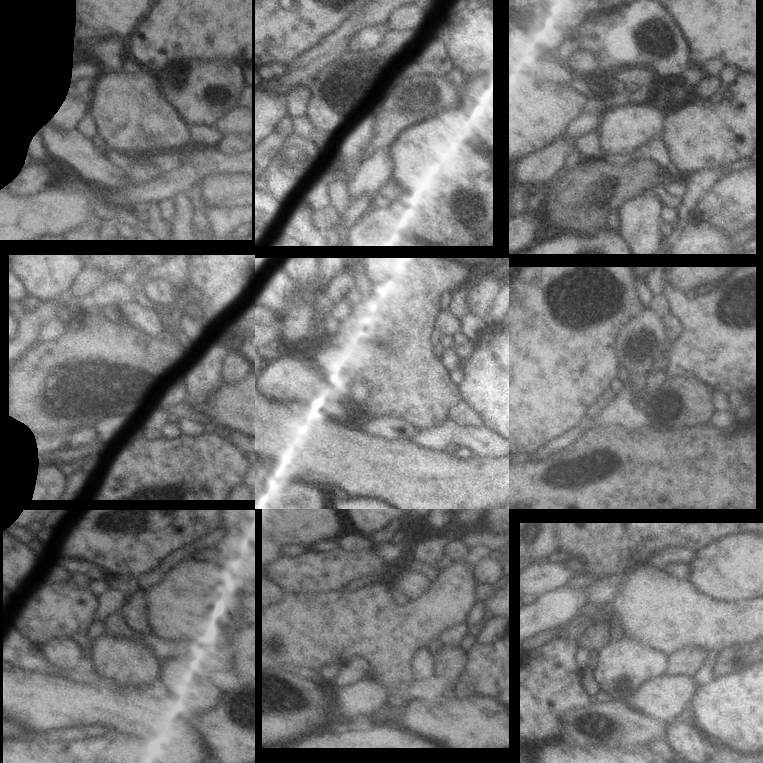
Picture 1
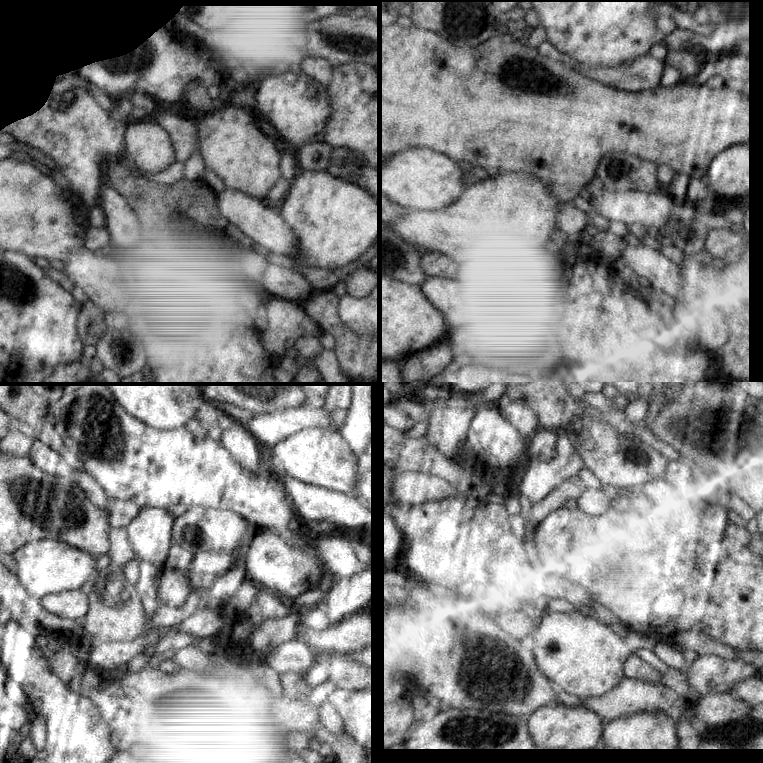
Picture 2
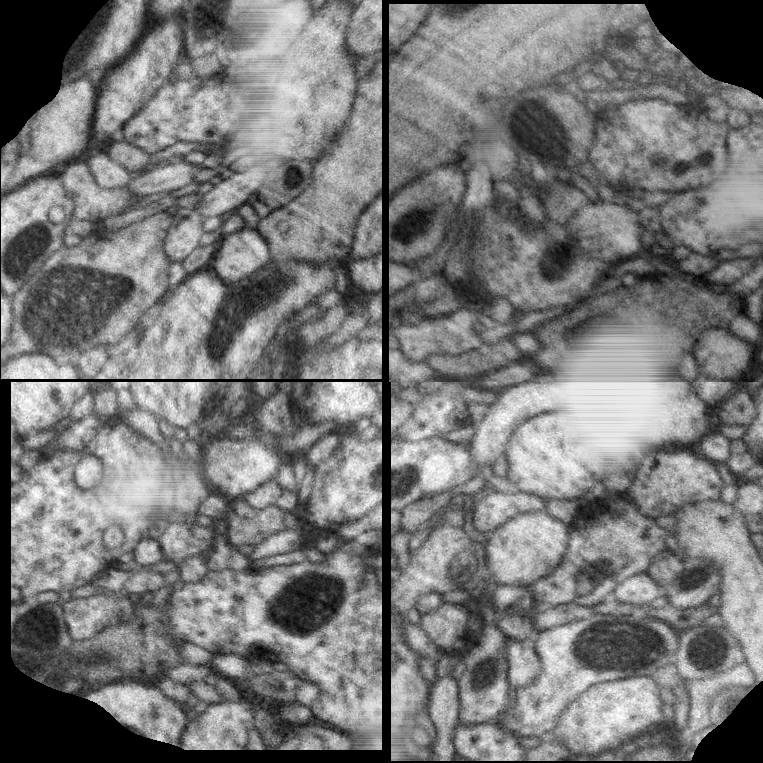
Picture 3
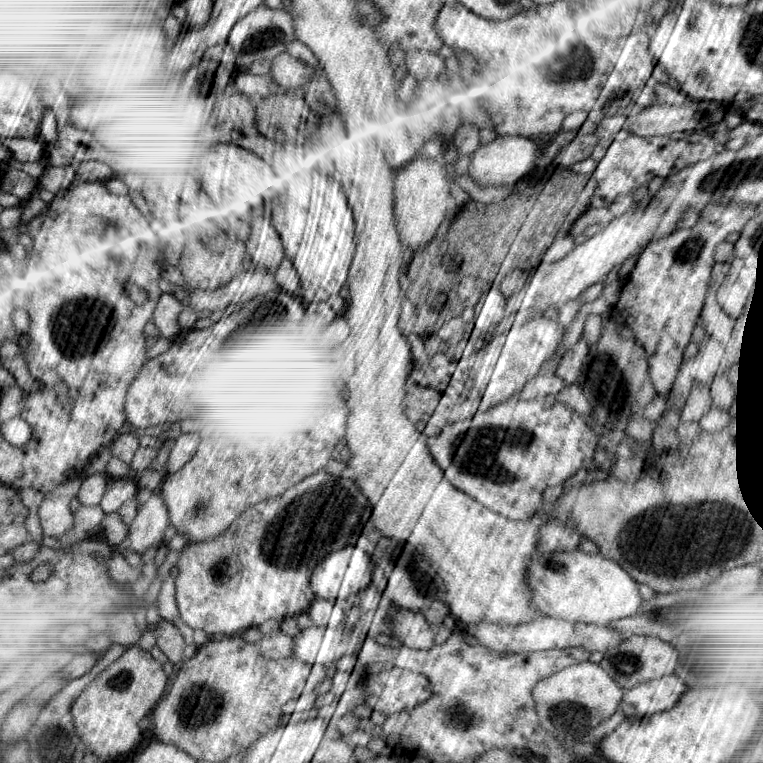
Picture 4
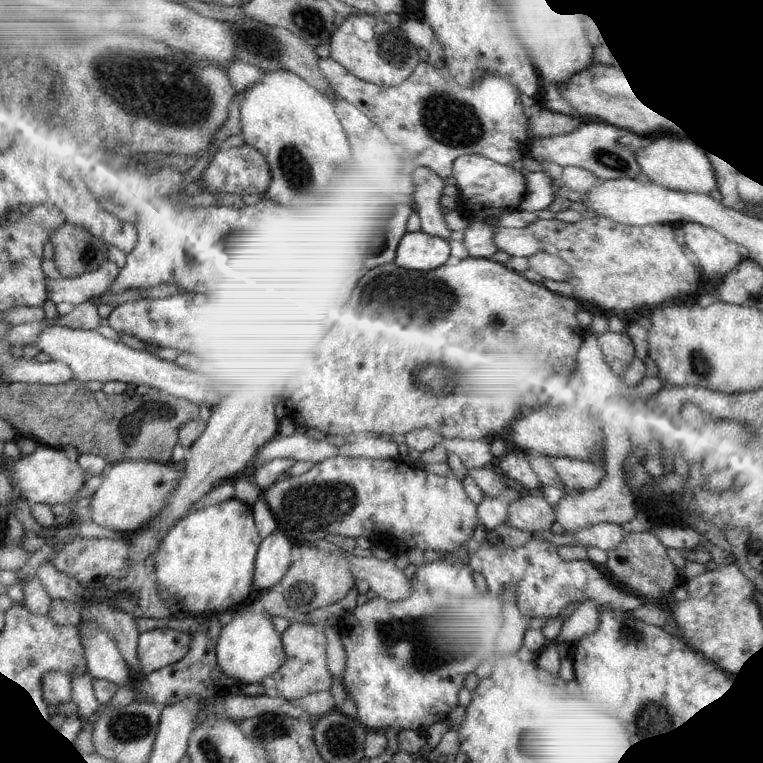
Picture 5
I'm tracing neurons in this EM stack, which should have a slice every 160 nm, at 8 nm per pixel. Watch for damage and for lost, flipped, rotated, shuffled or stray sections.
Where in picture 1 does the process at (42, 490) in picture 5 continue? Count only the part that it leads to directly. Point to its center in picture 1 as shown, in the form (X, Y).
(624, 130)

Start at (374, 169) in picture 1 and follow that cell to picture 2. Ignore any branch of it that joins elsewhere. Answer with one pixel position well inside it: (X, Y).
(78, 742)

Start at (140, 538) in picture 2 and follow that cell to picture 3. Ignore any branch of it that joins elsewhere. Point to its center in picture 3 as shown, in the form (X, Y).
(524, 667)

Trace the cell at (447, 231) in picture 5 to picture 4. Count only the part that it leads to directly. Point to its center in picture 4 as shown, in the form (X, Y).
(412, 630)

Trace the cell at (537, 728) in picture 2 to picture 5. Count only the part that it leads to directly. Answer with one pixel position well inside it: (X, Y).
(717, 253)

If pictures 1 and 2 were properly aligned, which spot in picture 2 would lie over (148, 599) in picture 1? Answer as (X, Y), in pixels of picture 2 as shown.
(616, 649)

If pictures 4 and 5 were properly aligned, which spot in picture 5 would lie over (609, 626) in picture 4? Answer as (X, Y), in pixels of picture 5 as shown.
(288, 61)

